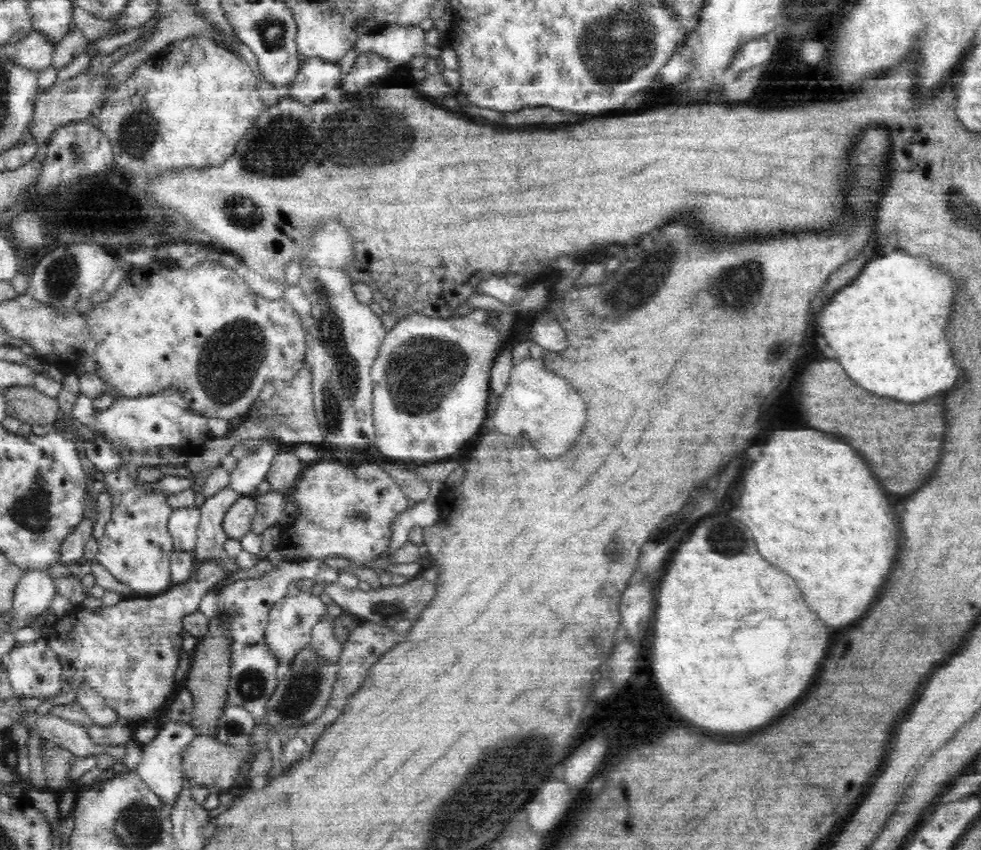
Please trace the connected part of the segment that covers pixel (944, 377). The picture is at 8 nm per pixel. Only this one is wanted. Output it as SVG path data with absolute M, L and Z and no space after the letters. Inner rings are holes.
M890 252L884 258L870 260L860 274L832 298L820 320L822 334L826 336L828 346L836 352L836 358L846 374L866 392L900 402L922 402L938 390L942 392L952 386L954 374L958 376L960 372L954 366L954 354L940 332L950 290L942 286L940 278L930 276L922 266L914 264L916 260L910 262L910 258L900 252Z

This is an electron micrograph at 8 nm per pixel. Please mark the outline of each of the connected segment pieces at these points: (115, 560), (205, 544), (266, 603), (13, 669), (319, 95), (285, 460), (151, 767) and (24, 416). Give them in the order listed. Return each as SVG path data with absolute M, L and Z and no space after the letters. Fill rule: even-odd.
M123 462L120 467L116 470L108 471L103 476L100 476L104 481L104 484L111 492L112 496L112 508L110 518L104 522L104 533L102 538L98 540L98 552L94 557L95 560L98 561L98 564L114 578L114 582L118 584L118 586L122 586L122 590L126 590L126 592L130 592L130 597L134 597L136 594L138 596L152 596L157 597L158 595L164 595L165 593L170 593L173 589L173 586L176 584L173 581L172 571L171 571L171 562L170 556L173 550L173 538L170 536L170 533L167 531L167 518L168 513L171 511L171 508L164 502L164 498L160 498L159 496L148 496L148 498L144 498L143 496L137 496L139 492L137 492L137 488L141 484L136 483L136 472L138 472L138 468L140 465L133 464L133 462Z
M228 482L224 488L220 488L218 492L206 499L200 511L197 539L193 548L198 561L221 553L224 541L227 539L221 527L222 517L231 504L247 495L234 489L234 485Z
M306 558L298 562L286 562L286 564L274 565L272 570L259 579L238 580L232 584L224 585L218 592L219 615L228 616L233 619L233 630L235 643L251 643L265 639L267 630L267 616L270 606L290 593L292 584L298 580L314 580L314 582L337 581L337 571L317 558Z
M38 637L30 642L18 644L5 656L4 662L8 666L9 679L15 697L46 697L56 694L59 689L62 662L58 654L50 647L47 637Z
M310 58L299 66L298 76L290 94L294 100L305 104L332 97L342 74L344 72L338 62Z
M289 451L274 460L274 464L264 475L263 481L268 485L270 491L286 494L287 490L296 487L301 471L297 458Z
M172 720L156 725L156 734L154 738L141 748L141 761L135 768L144 780L150 785L150 788L163 796L166 801L173 801L173 796L180 788L180 775L183 770L183 762L186 760L186 752L194 738L192 727L189 724L180 723Z
M35 387L9 388L10 410L15 420L28 423L34 428L49 429L59 420L60 405L57 397L43 394Z

